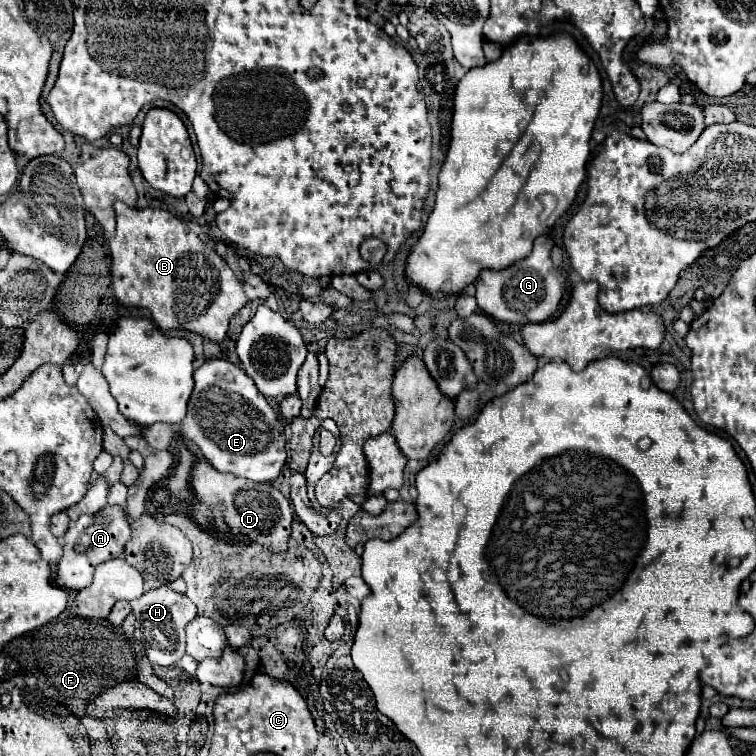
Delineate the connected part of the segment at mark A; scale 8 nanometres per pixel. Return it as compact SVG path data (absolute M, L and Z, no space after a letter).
M107 504L93 516L79 516L69 524L63 540L63 558L55 576L57 584L65 584L71 590L83 590L93 582L93 572L99 564L123 554L123 548L131 536L131 526L123 506Z

